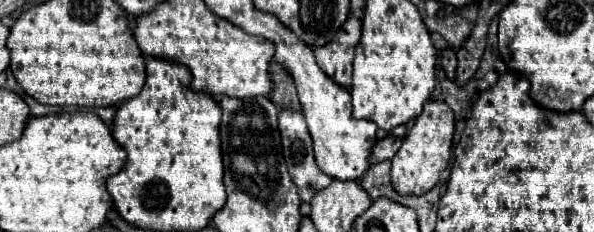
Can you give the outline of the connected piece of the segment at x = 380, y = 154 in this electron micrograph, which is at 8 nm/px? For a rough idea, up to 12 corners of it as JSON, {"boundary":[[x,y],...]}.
{"boundary":[[384,137],[372,147],[370,163],[392,159],[402,139]]}

